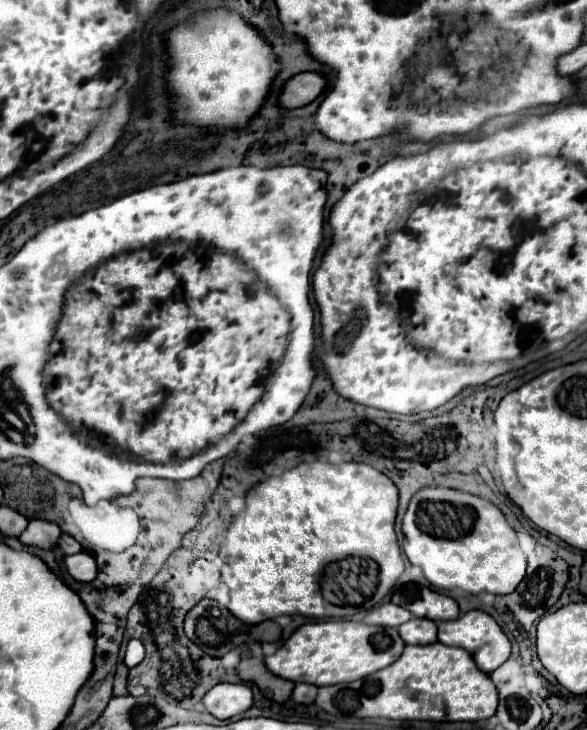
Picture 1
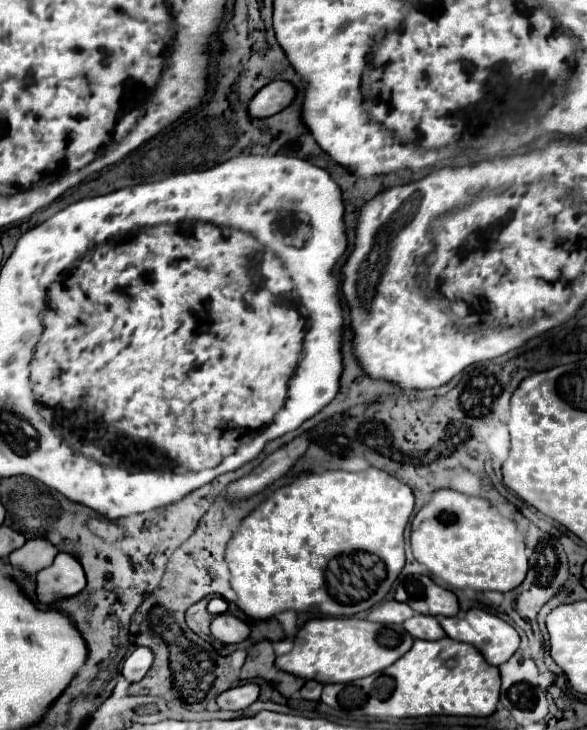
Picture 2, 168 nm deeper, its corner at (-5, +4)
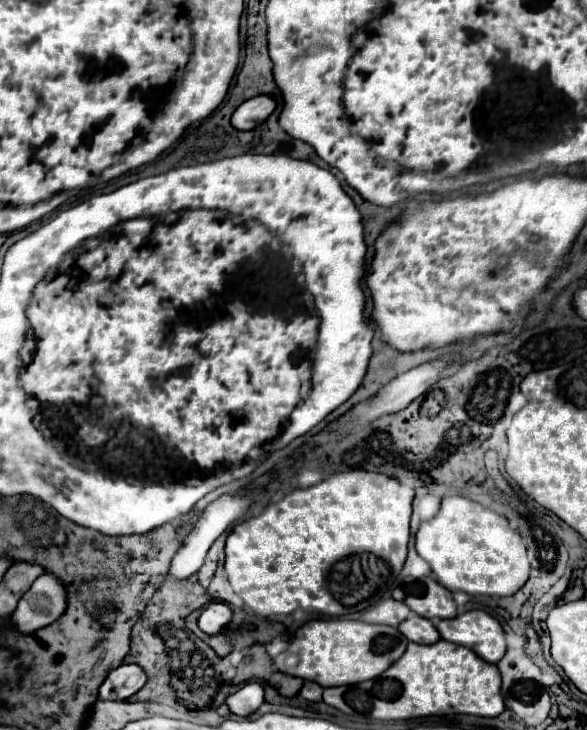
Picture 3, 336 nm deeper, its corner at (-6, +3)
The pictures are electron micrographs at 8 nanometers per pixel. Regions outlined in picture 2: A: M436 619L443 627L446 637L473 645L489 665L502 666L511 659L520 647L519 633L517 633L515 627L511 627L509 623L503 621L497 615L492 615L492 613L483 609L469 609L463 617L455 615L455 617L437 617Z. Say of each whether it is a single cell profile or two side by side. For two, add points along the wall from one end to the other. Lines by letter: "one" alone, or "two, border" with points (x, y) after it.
A: one

